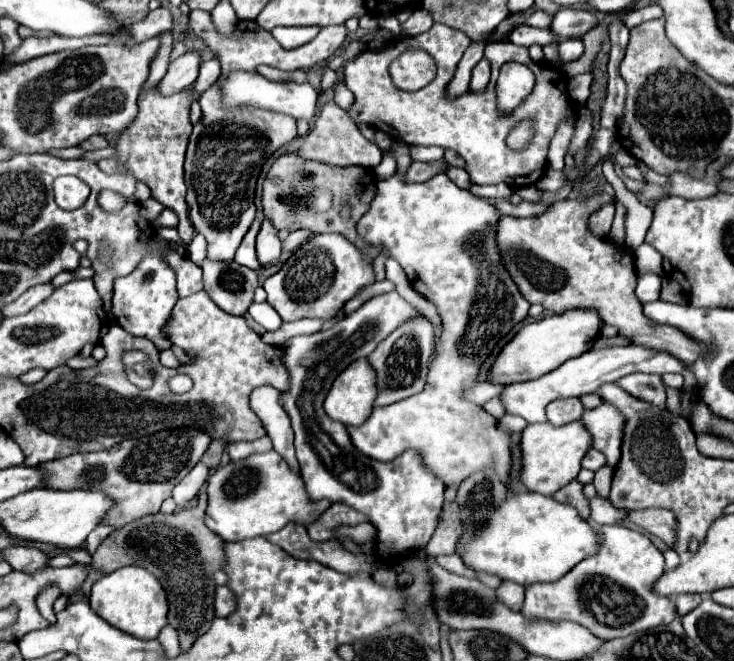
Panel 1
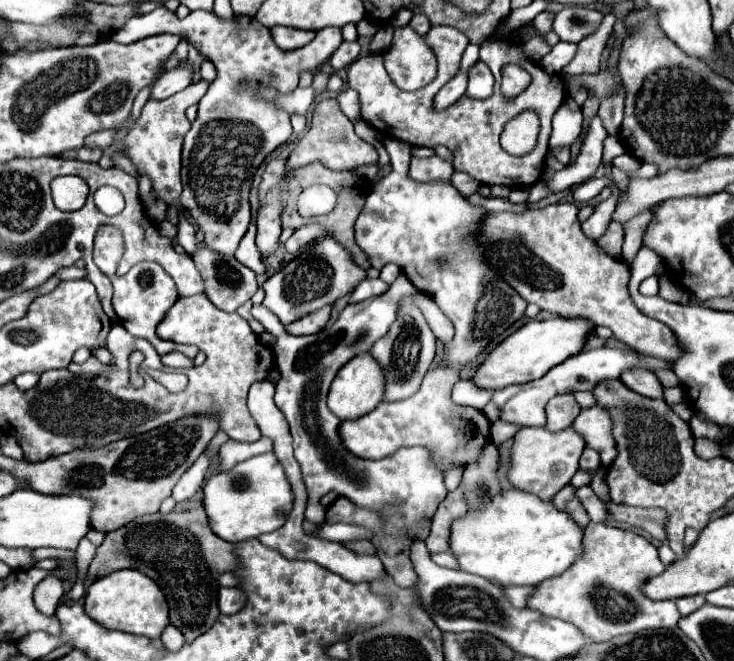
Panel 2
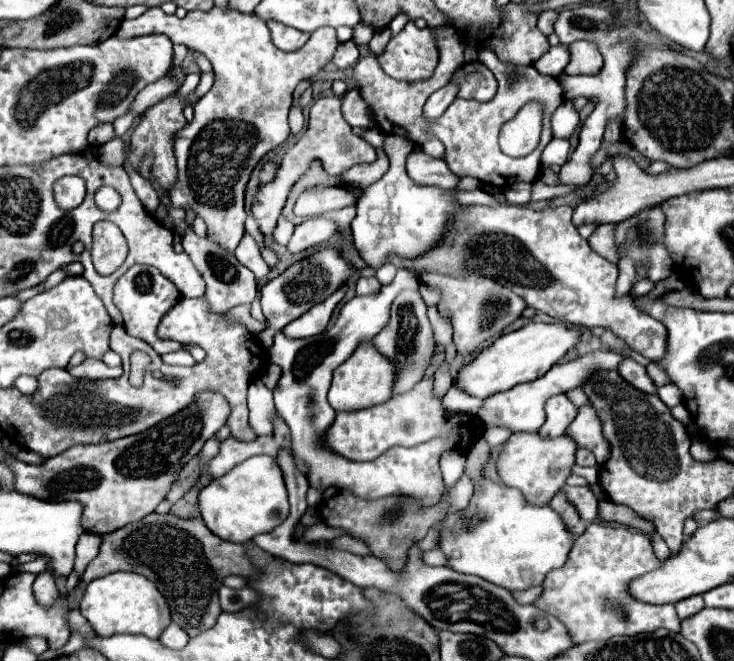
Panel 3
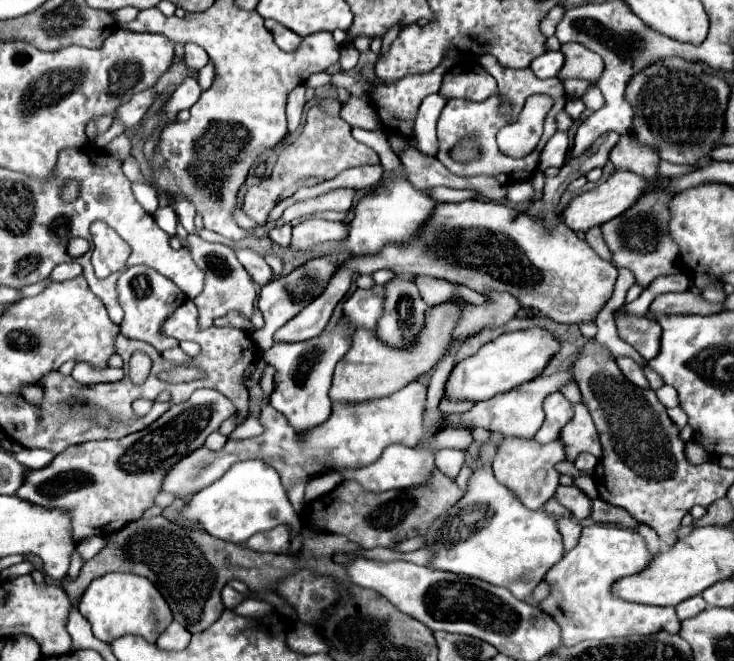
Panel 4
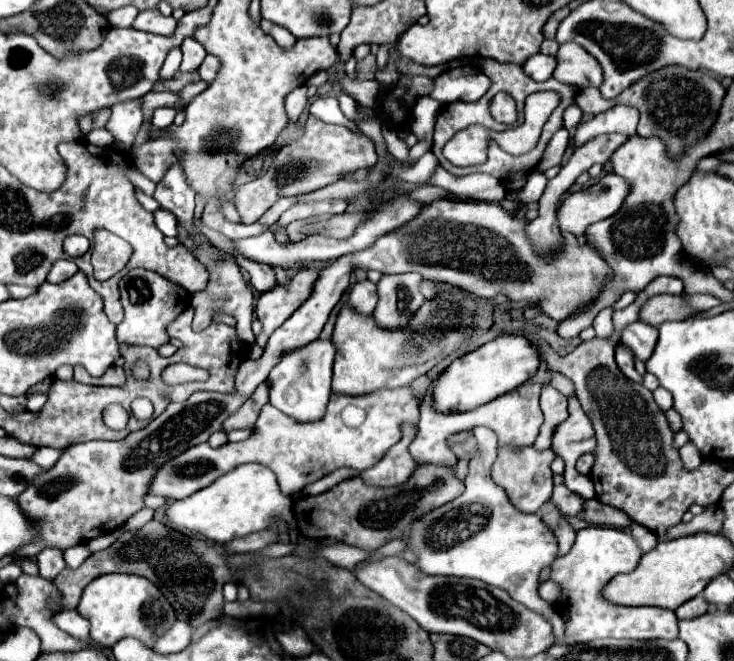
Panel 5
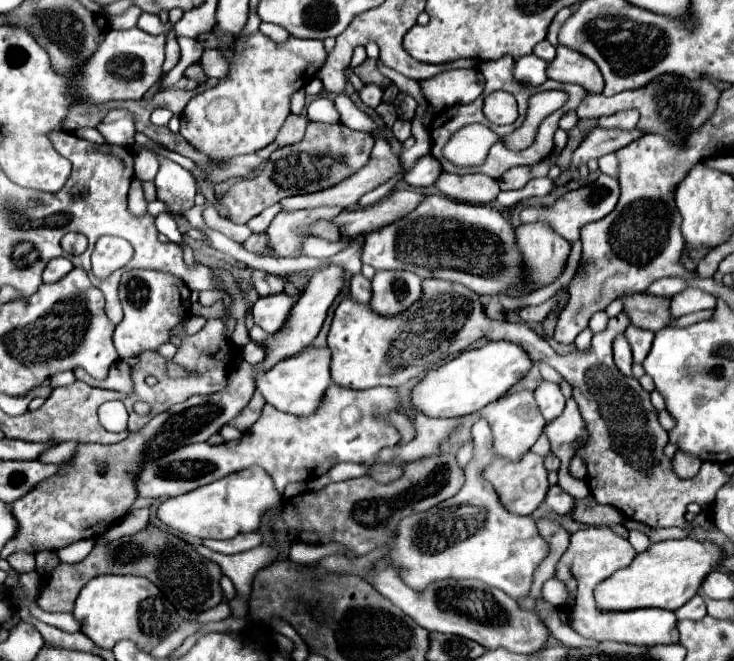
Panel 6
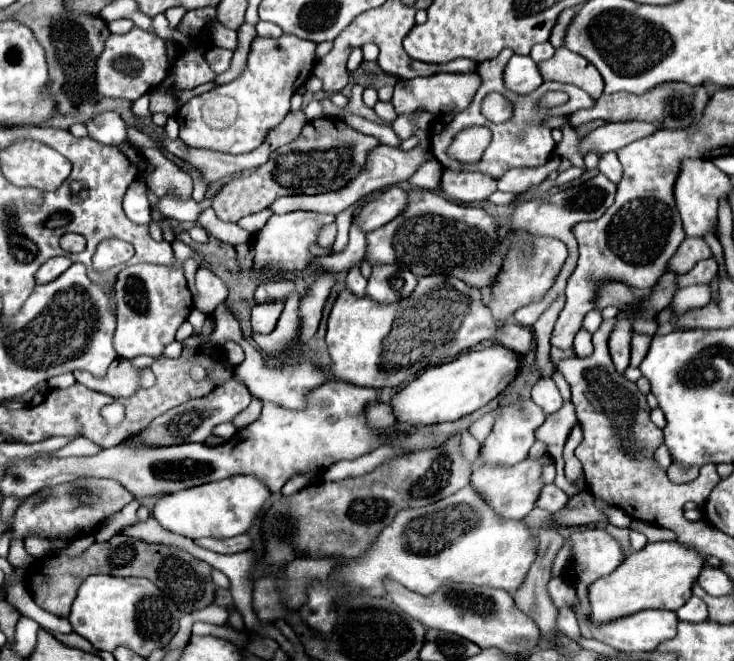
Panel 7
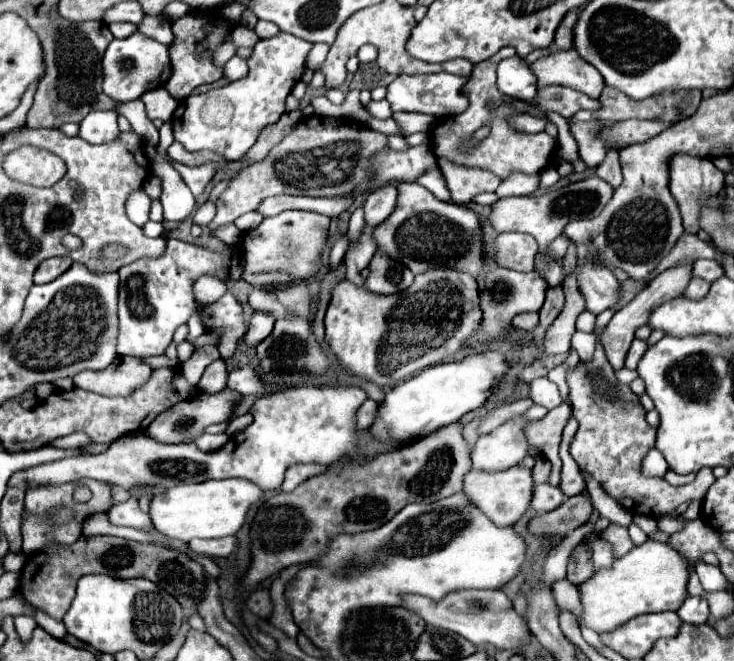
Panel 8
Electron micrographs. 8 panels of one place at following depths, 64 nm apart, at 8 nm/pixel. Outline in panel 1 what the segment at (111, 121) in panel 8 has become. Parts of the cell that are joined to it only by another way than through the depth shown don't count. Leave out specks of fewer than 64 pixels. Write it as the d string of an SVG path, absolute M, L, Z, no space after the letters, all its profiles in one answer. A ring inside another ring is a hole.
M190 50L186 54L182 54L180 58L172 60L166 76L158 84L160 92L172 94L172 92L180 92L186 86L194 84L194 80L198 78L200 64L202 64L202 60L200 60L200 54L196 50Z

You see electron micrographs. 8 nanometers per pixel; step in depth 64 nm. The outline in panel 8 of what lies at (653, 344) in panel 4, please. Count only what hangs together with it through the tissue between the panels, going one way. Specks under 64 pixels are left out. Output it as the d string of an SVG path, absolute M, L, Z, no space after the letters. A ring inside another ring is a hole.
M634 340L632 346L630 346L630 352L628 352L628 358L626 358L626 368L632 368L634 370L638 366L640 358L644 356L646 348L648 348L646 340Z

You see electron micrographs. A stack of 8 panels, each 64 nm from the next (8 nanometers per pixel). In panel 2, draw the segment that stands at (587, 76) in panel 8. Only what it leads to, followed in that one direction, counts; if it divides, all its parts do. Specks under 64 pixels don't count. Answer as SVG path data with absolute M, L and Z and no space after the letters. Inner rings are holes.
M608 12L602 20L602 24L598 26L596 32L592 32L590 36L586 36L580 44L578 44L578 52L576 58L564 66L564 74L576 76L576 74L596 74L600 68L600 56L602 50L606 48L606 42L612 36L612 28L616 22L616 14Z

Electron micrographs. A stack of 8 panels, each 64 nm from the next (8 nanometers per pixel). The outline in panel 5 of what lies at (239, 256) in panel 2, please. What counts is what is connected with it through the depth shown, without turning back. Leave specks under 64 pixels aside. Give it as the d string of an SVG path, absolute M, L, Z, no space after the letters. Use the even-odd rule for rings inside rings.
M246 256L236 258L236 262L250 274L250 282L252 282L252 286L254 286L258 292L266 292L266 290L270 290L272 286L276 286L276 276L274 276L272 266L262 264L262 262L254 262L254 260L246 258Z

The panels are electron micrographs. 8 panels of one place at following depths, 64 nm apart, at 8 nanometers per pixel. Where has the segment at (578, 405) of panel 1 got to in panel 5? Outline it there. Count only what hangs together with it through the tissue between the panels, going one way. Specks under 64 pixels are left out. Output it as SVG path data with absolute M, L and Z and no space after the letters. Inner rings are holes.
M544 386L542 396L540 396L540 406L544 412L544 424L540 428L540 434L534 442L534 446L538 450L544 450L552 444L552 434L554 434L556 426L568 418L568 398L564 394L560 394L556 388Z

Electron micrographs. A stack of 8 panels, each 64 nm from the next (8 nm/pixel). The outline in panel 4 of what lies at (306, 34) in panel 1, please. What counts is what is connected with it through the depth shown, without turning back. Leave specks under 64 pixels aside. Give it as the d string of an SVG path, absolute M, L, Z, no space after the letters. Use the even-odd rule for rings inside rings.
M266 22L266 28L272 32L274 42L278 44L278 48L282 48L284 52L292 52L300 46L302 38L298 34L292 34L292 30L280 26L278 22Z

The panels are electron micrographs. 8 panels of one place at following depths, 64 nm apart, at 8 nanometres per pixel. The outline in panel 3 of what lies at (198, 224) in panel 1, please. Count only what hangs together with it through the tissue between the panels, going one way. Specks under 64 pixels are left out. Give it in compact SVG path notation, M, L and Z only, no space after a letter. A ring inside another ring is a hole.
M150 8L134 20L124 20L118 38L164 34L176 44L184 44L210 60L214 66L214 86L194 104L194 120L176 134L178 182L170 200L174 208L194 210L208 226L208 240L228 252L244 236L244 190L260 158L280 146L288 134L288 110L292 92L300 80L316 76L338 48L336 30L320 28L308 44L294 52L282 52L270 40L270 30L256 14L212 8L208 12L188 12L186 18Z

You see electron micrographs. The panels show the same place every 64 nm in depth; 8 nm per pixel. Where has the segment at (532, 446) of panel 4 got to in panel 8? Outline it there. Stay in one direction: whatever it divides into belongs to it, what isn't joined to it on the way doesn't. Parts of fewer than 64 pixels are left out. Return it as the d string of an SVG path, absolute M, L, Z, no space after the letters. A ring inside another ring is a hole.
M520 464L498 472L470 470L464 478L464 494L468 494L468 498L472 498L472 504L484 510L484 514L488 514L488 518L492 518L496 526L512 526L514 522L518 522L530 506L532 492L534 492L532 468L524 468Z

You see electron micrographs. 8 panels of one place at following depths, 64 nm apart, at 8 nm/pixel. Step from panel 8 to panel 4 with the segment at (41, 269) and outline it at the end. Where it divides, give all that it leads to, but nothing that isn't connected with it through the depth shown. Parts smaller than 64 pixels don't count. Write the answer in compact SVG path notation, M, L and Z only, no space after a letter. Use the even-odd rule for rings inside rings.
M64 262L60 266L54 268L54 272L50 274L56 282L62 282L62 280L68 280L68 278L76 278L82 274L82 266L76 264L76 262Z

